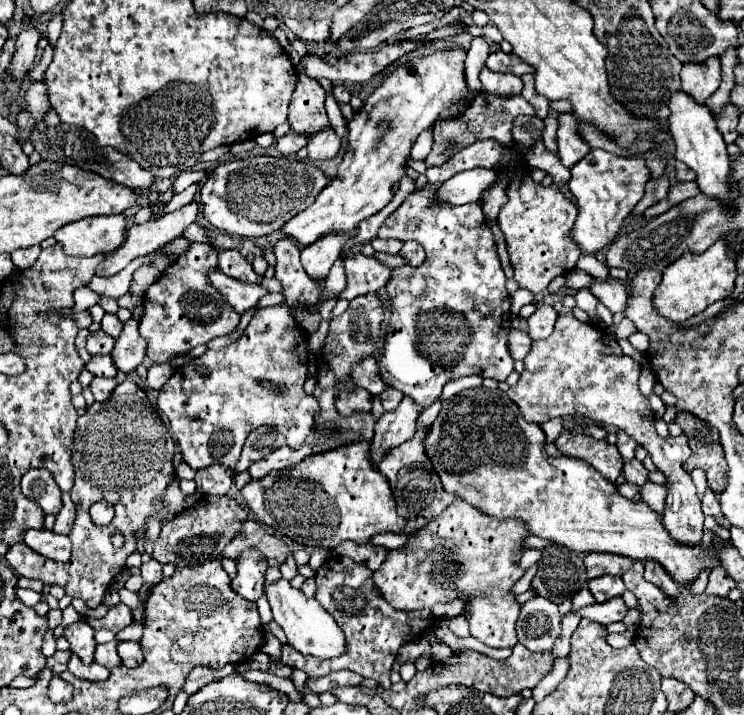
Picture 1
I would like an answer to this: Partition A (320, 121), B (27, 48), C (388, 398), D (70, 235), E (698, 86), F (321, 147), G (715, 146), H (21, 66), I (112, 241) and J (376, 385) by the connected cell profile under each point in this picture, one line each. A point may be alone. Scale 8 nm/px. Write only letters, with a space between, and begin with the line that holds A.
A
B H
C
D I
E
F
G
J

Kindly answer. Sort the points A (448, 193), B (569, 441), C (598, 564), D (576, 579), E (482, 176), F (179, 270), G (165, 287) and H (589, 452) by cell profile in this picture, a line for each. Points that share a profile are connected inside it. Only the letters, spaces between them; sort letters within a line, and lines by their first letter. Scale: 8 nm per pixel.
A E
B H
C
D
F G

